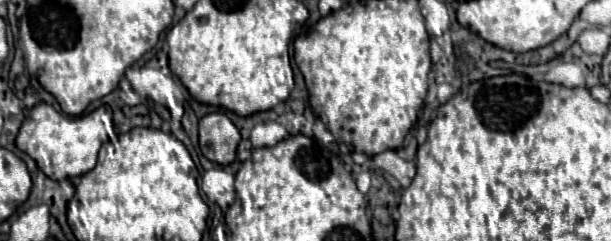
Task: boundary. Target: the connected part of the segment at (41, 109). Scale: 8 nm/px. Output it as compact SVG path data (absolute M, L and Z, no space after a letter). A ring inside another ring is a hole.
M36 104L28 111L26 120L22 122L16 146L26 152L32 160L36 160L38 168L52 180L74 178L90 172L96 166L96 156L101 146L109 141L110 132L117 135L109 106L100 106L85 116L64 116L54 110L50 104Z

